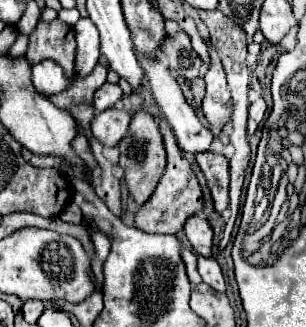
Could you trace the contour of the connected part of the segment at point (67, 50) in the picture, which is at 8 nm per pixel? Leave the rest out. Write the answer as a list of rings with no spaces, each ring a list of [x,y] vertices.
[[[60,19],[40,21],[36,31],[30,35],[26,59],[28,63],[40,63],[42,59],[56,59],[64,71],[72,73],[74,67],[74,29]]]

